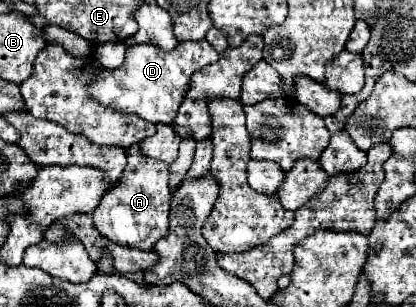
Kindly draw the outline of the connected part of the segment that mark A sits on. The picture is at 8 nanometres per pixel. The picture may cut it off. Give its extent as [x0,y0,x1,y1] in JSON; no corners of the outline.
[93,145,171,251]

